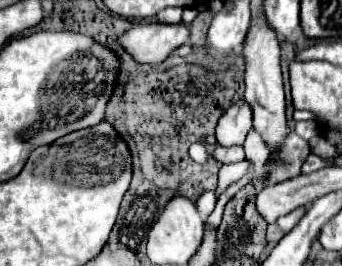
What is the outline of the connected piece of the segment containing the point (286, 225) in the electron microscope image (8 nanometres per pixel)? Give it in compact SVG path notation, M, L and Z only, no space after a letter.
M301 206L301 208L285 214L285 216L279 216L279 218L277 218L277 226L279 226L283 232L291 232L293 226L297 224L297 220L301 220L301 212L305 212L305 206Z

